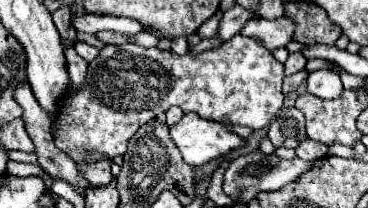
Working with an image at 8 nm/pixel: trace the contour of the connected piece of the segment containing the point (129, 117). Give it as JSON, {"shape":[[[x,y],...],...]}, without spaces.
{"shape":[[[235,35],[225,41],[221,47],[203,51],[203,53],[185,53],[175,55],[171,49],[147,49],[135,43],[127,45],[105,45],[97,59],[89,63],[87,77],[81,87],[67,87],[65,95],[59,101],[59,111],[53,119],[51,133],[55,145],[67,153],[75,163],[95,163],[101,159],[113,161],[115,157],[123,157],[127,149],[127,141],[133,133],[147,121],[155,119],[159,113],[165,113],[169,107],[181,107],[183,113],[197,113],[203,119],[231,123],[231,125],[247,125],[251,129],[261,129],[271,123],[275,113],[283,109],[283,63],[275,61],[275,57],[261,47],[259,41]]]}

